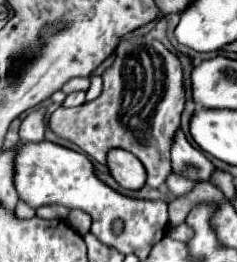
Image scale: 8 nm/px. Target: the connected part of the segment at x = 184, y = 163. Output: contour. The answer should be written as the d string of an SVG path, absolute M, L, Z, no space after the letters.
M178 131L176 143L172 147L172 171L186 173L186 177L190 177L190 181L202 183L202 181L210 181L216 167L204 157L202 151L194 149L186 141L182 131Z

